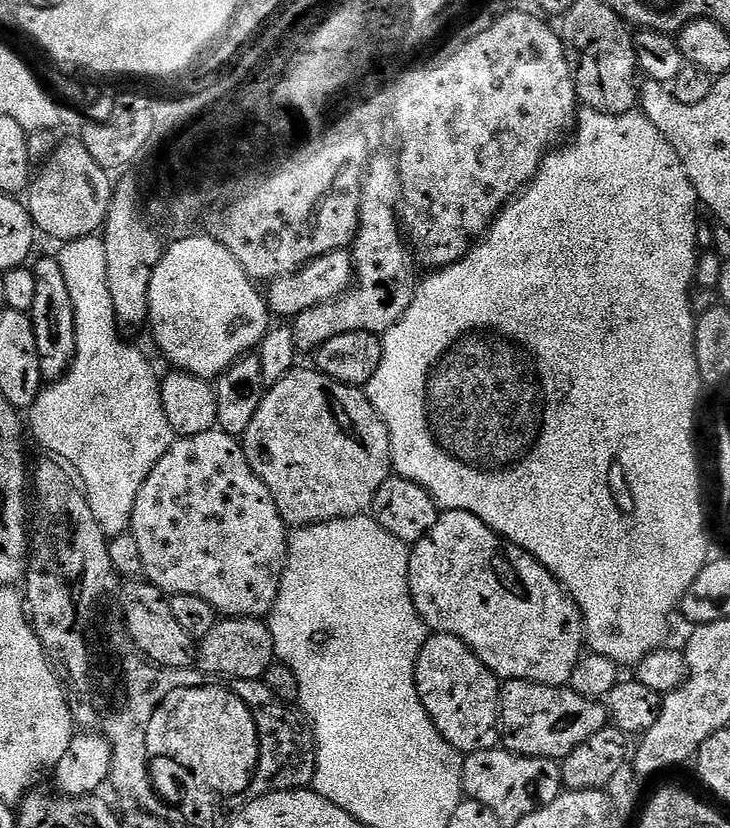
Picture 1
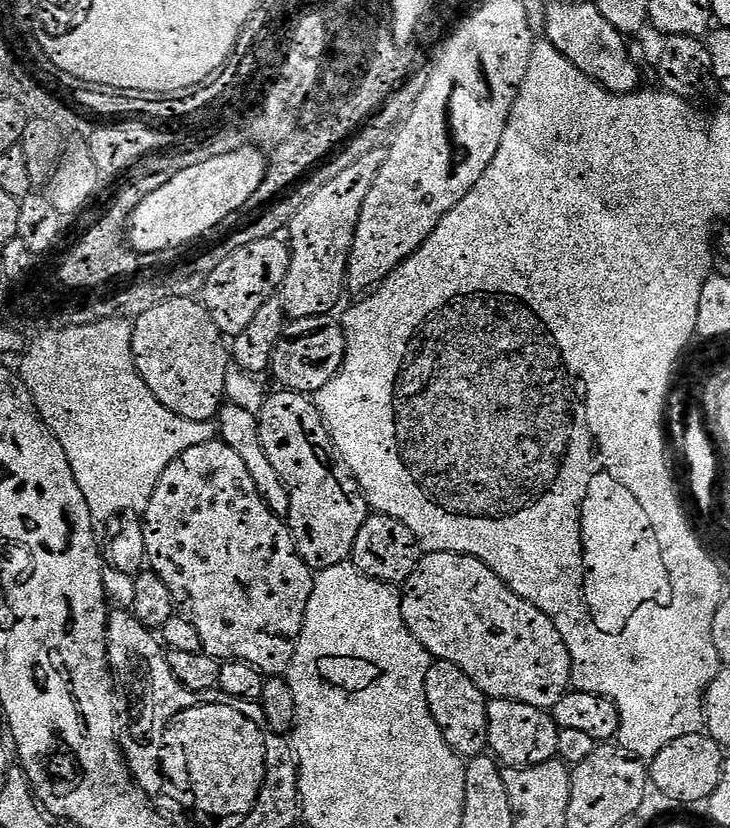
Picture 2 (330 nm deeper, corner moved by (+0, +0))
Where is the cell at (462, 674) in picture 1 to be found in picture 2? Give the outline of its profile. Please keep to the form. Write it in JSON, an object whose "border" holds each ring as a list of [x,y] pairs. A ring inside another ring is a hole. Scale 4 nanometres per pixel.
{"border":[[[436,660],[426,674],[426,702],[434,722],[442,730],[442,738],[462,758],[481,755],[488,748],[488,701],[478,686],[458,666]]]}

